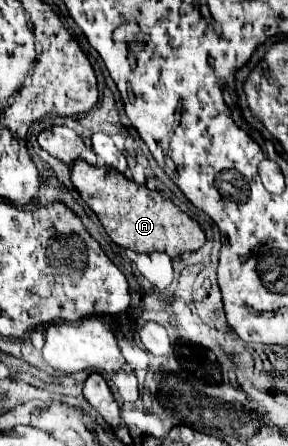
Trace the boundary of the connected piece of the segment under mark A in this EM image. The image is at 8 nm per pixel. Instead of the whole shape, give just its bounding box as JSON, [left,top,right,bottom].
[71,161,205,257]

